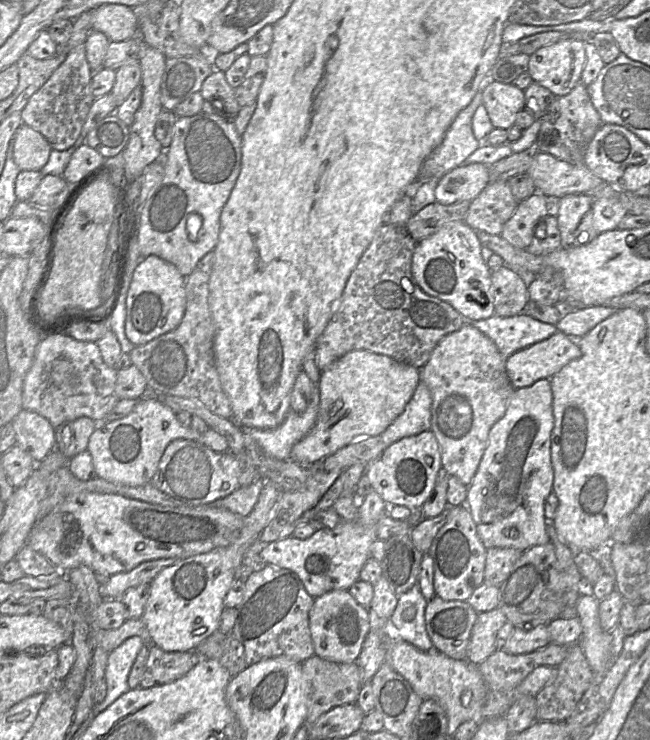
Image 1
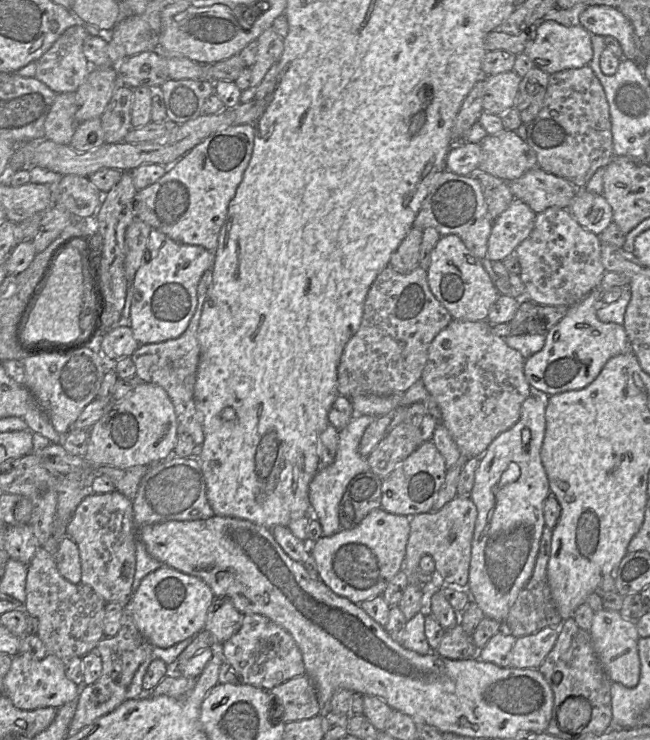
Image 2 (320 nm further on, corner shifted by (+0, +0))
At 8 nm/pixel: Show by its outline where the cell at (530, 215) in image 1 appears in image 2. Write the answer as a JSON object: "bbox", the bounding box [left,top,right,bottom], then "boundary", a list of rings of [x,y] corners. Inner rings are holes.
{"bbox":[487,199,537,261],"boundary":[[[514,199],[494,221],[488,239],[487,258],[503,261],[532,232],[537,214],[522,200]]]}

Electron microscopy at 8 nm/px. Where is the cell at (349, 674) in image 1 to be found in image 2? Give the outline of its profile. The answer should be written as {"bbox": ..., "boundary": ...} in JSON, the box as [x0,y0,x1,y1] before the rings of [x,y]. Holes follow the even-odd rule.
{"bbox":[269,674,322,721],"boundary":[[[307,674],[275,686],[269,693],[275,702],[272,710],[274,721],[300,721],[322,713],[315,685]]]}

